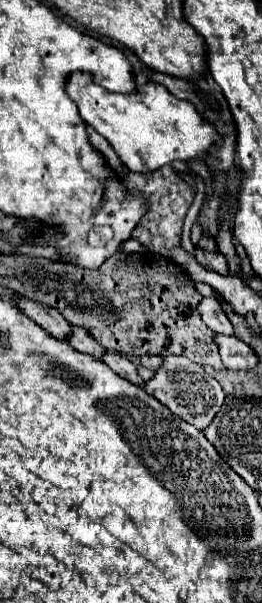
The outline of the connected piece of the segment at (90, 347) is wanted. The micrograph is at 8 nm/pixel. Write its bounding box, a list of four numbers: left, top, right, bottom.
[69,327,105,359]

